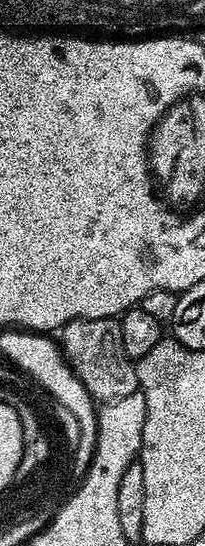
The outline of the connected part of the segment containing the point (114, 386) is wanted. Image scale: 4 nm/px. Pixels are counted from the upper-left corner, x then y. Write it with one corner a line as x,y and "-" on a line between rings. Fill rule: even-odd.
105,317
70,321
60,330
60,348
72,372
79,377
80,383
84,383
88,395
95,402
124,399
124,395
139,392
135,362
124,351
121,320

